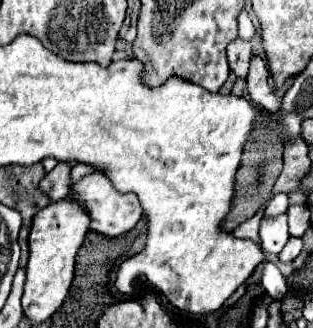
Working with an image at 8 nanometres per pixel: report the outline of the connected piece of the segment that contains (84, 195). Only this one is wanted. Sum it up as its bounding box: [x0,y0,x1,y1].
[69,168,143,238]

